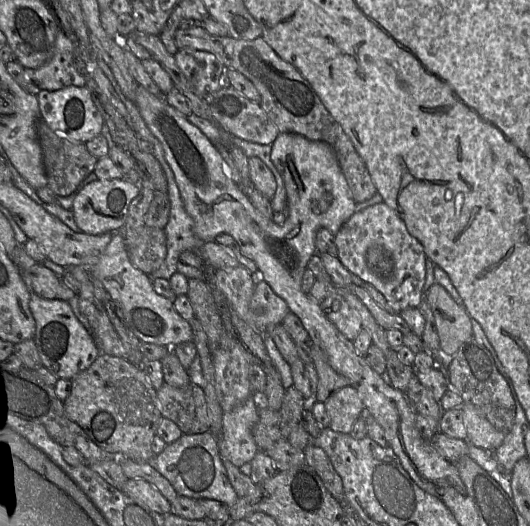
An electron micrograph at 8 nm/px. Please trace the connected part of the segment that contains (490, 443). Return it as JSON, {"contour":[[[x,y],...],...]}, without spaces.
{"contour":[[[463,403],[461,408],[467,442],[479,448],[495,451],[503,443],[505,434],[497,430],[475,406]]]}

